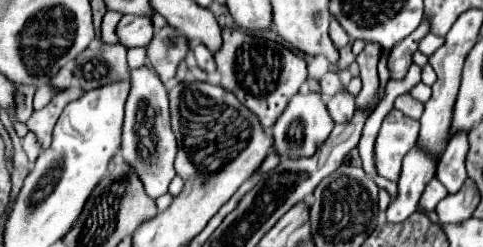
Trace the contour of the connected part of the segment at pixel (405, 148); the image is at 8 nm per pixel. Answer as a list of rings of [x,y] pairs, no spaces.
[[[393,108],[385,116],[375,140],[377,174],[391,182],[397,182],[401,174],[401,160],[413,148],[413,144],[417,144],[417,136],[419,120],[413,120]]]

